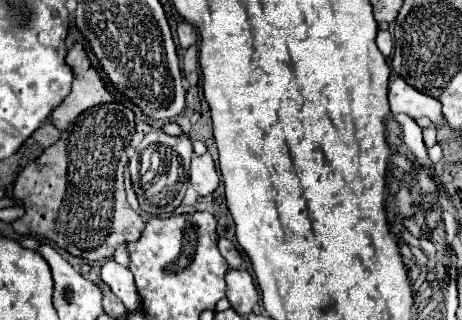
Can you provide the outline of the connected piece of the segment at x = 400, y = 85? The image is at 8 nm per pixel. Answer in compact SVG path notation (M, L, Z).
M396 78L394 82L390 82L388 102L394 114L404 112L410 118L426 116L434 124L442 124L442 112L440 112L442 104L438 104L438 100L434 100L432 96L414 90L404 78Z

